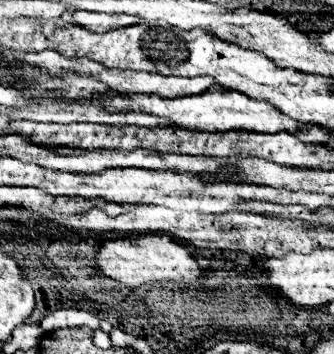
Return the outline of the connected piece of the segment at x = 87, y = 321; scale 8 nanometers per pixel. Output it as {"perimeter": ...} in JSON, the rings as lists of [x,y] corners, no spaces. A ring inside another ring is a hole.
{"perimeter":[[[55,309],[51,313],[47,313],[39,327],[43,331],[55,331],[55,329],[63,329],[63,327],[91,327],[93,331],[99,329],[99,317],[89,313],[89,311],[83,311],[83,309]]]}

